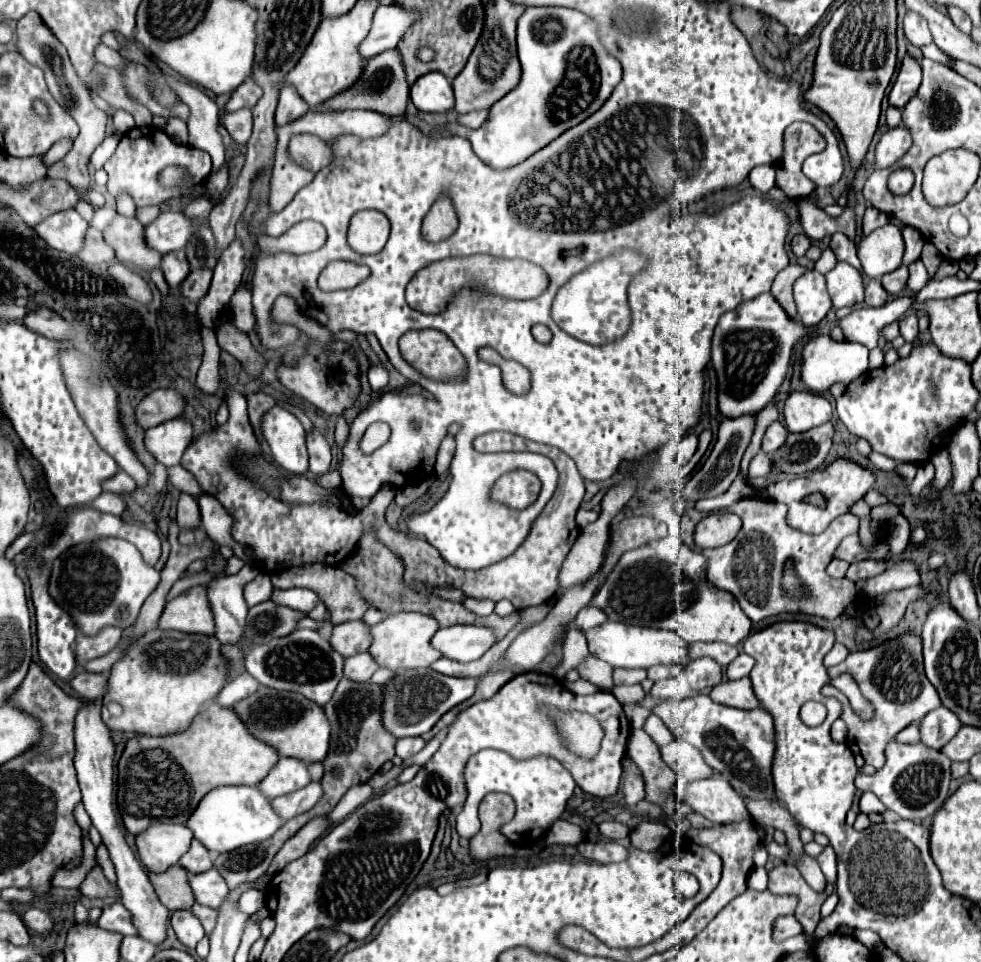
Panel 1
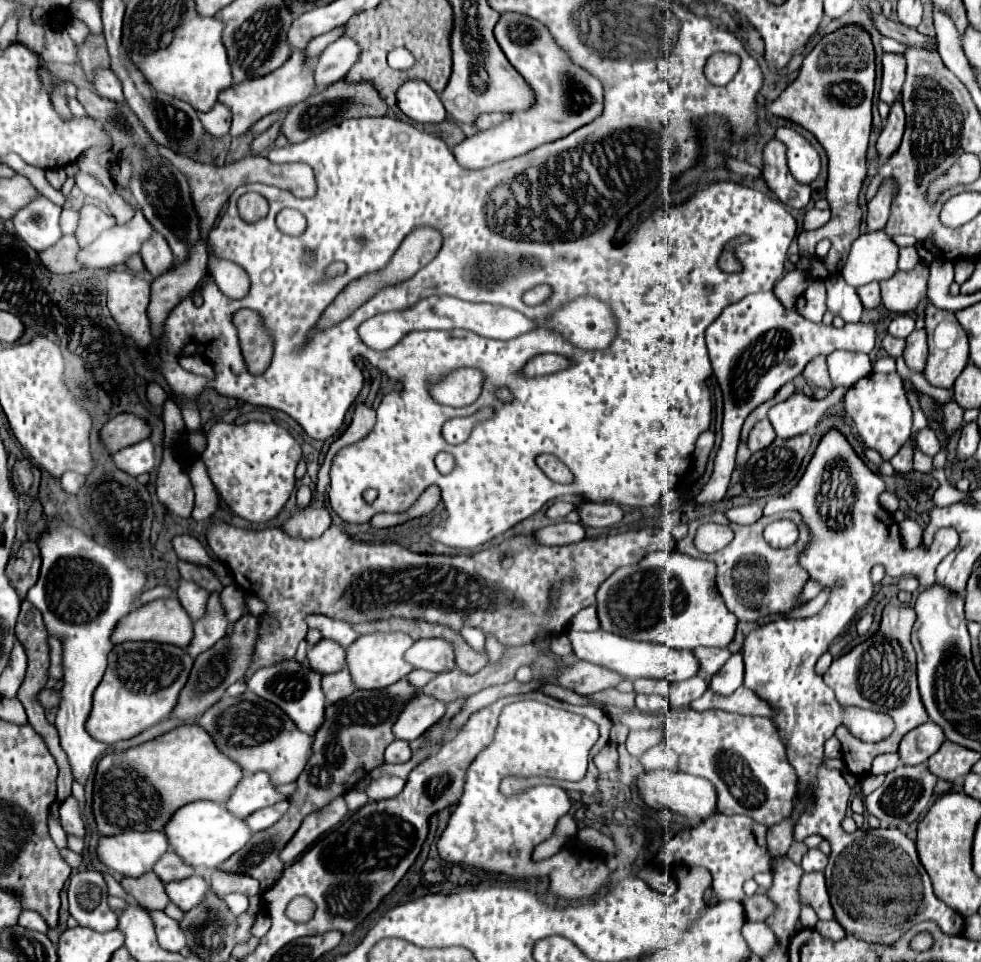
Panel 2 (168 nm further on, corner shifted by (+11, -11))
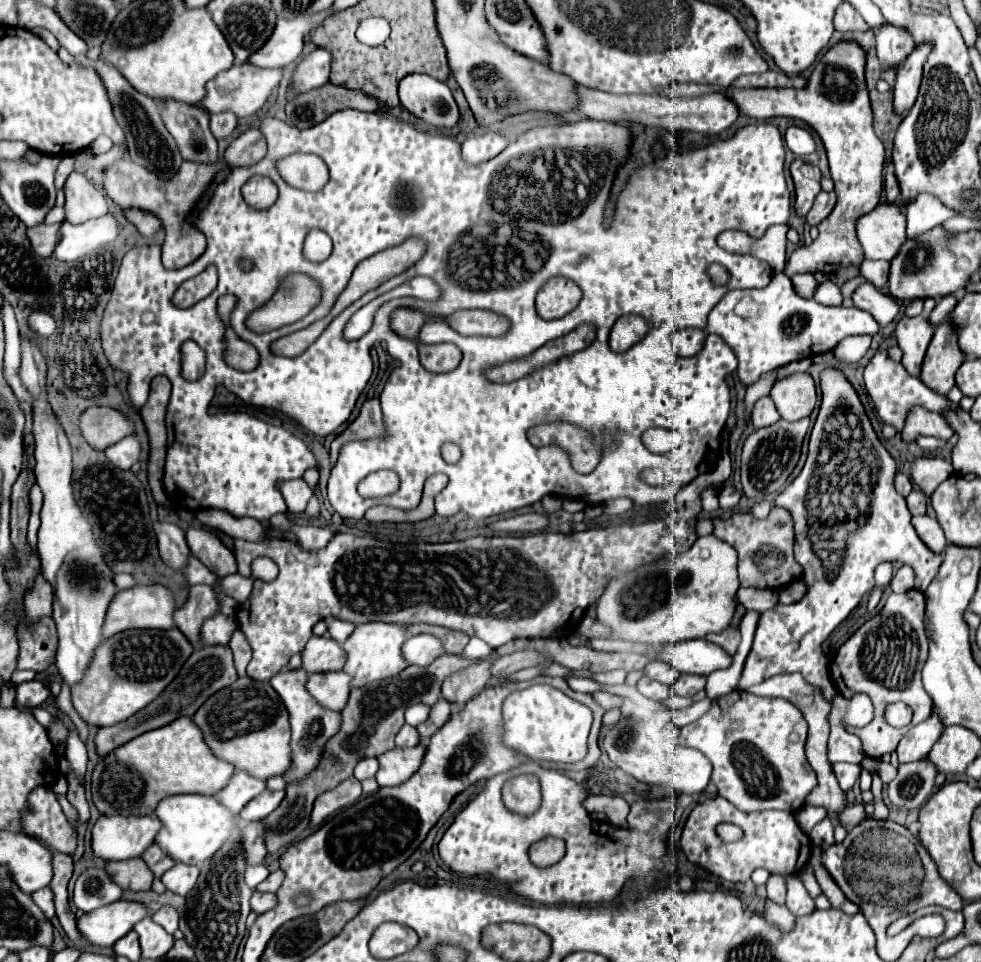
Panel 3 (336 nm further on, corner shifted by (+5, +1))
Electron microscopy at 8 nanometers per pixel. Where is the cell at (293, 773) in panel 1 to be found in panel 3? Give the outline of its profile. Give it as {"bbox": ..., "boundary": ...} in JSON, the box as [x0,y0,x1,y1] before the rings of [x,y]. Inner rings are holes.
{"bbox":[215,772,267,814],"boundary":[[[235,772],[229,784],[221,792],[217,792],[215,798],[227,804],[231,812],[239,814],[245,808],[245,804],[251,802],[255,796],[259,796],[265,788],[267,788],[265,780],[253,778],[249,772]]]}

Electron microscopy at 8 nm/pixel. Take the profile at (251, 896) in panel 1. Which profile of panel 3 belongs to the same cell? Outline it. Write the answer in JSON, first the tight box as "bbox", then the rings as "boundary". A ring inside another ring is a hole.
{"bbox":[245,866,269,890],"boundary":[[[265,866],[247,868],[247,872],[245,872],[245,882],[247,882],[247,886],[249,886],[251,890],[255,890],[255,888],[257,888],[257,884],[261,884],[267,876],[269,876],[269,872],[267,872],[267,868],[265,868]]]}

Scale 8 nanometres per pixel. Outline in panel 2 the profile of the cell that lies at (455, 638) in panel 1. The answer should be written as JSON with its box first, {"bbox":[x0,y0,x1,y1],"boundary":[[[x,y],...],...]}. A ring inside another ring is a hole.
{"bbox":[405,638,455,672],"boundary":[[[441,638],[417,640],[409,648],[409,652],[405,652],[405,660],[409,660],[413,668],[431,670],[431,672],[445,672],[455,668],[453,646]]]}

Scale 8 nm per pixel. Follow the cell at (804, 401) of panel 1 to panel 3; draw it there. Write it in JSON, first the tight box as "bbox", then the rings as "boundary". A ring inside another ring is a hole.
{"bbox":[771,372,817,422],"boundary":[[[807,372],[787,376],[775,382],[775,386],[771,388],[771,398],[783,420],[797,422],[801,418],[811,416],[815,408],[817,402],[815,382]]]}

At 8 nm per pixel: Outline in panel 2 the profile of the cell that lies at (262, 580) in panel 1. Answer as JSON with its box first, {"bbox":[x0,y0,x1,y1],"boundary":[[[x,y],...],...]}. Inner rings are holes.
{"bbox":[187,592,227,658],"boundary":[[[215,592],[207,600],[205,616],[197,620],[193,626],[193,640],[187,646],[187,652],[197,658],[201,652],[209,650],[217,640],[221,640],[225,636],[225,630],[227,630],[227,618],[221,610],[219,594]]]}

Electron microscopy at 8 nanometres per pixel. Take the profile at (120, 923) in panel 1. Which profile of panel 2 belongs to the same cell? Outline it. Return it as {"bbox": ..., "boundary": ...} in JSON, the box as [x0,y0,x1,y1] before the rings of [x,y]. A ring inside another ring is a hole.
{"bbox":[69,872,117,932],"boundary":[[[77,872],[69,884],[69,912],[81,924],[97,932],[117,928],[117,914],[109,908],[107,884],[101,872]]]}

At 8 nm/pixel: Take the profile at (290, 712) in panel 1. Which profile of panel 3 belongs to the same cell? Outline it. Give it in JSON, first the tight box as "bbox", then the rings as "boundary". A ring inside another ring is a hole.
{"bbox":[193,676,291,780],"boundary":[[[249,676],[237,678],[231,686],[213,694],[211,700],[195,712],[193,720],[201,728],[205,742],[215,756],[235,764],[237,770],[269,780],[271,776],[279,776],[291,768],[289,712],[269,682],[259,682]]]}

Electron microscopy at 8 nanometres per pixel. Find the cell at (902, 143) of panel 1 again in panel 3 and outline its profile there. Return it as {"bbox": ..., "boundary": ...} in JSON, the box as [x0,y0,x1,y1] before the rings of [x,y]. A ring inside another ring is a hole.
{"bbox":[893,44,929,116],"boundary":[[[921,44],[917,46],[911,56],[903,62],[903,66],[897,72],[897,80],[895,80],[895,100],[893,100],[893,110],[899,116],[905,116],[919,92],[919,80],[921,80],[921,70],[923,70],[923,60],[927,58],[929,52],[929,44]]]}

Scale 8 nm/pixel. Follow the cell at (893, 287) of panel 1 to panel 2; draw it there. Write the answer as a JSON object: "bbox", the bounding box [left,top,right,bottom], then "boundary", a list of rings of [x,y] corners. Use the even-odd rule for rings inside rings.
{"bbox":[881,262,929,314],"boundary":[[[917,262],[909,272],[895,272],[893,278],[881,280],[883,306],[895,314],[917,310],[917,306],[927,300],[927,280],[929,264],[925,262]]]}

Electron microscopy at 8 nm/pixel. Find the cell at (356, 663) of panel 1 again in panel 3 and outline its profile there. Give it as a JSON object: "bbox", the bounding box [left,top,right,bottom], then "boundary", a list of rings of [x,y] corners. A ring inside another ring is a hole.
{"bbox":[307,670,351,712],"boundary":[[[343,670],[311,674],[307,690],[315,696],[315,700],[319,700],[319,704],[341,712],[347,704],[347,696],[351,690],[351,676]]]}

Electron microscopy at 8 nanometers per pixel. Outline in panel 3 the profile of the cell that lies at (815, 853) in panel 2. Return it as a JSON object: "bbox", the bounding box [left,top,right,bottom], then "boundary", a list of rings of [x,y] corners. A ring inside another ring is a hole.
{"bbox":[809,818,835,848],"boundary":[[[831,818],[821,820],[821,822],[811,830],[811,834],[809,834],[811,842],[813,842],[815,846],[821,846],[821,848],[827,848],[827,846],[835,844],[835,840],[833,840],[833,828],[835,828],[835,824],[833,824]]]}

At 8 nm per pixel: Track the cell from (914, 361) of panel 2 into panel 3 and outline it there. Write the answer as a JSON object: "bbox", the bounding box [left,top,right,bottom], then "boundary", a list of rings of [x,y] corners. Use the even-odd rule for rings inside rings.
{"bbox":[929,296,957,326],"boundary":[[[943,296],[943,298],[937,302],[937,306],[933,308],[933,312],[929,314],[929,322],[931,322],[933,326],[937,326],[939,322],[943,322],[943,320],[953,312],[955,304],[957,304],[955,296]]]}

